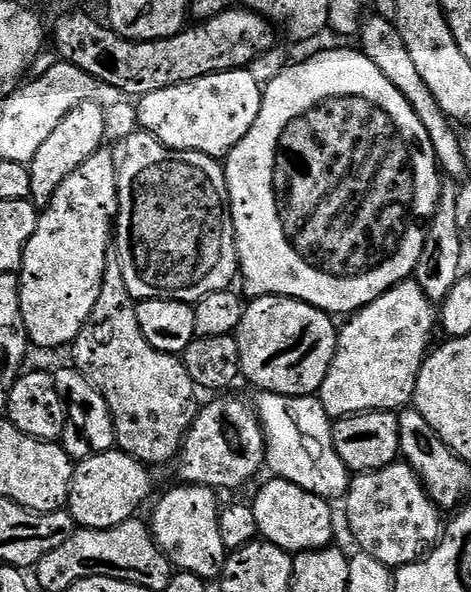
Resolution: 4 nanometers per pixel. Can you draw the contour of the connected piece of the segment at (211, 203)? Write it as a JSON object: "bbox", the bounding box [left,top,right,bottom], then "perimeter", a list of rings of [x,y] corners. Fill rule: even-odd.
{"bbox":[116,131,240,303],"perimeter":[[[135,131],[126,141],[126,146],[122,149],[122,157],[120,153],[120,160],[116,165],[116,172],[118,175],[118,215],[116,218],[116,260],[120,263],[120,267],[124,271],[124,283],[128,283],[128,292],[138,301],[147,301],[148,299],[168,299],[169,301],[185,301],[187,303],[197,303],[204,295],[212,295],[216,291],[224,291],[233,286],[235,277],[239,276],[240,266],[238,264],[238,242],[234,240],[234,220],[230,214],[230,192],[226,186],[226,170],[213,157],[205,157],[203,153],[181,153],[179,149],[170,149],[166,145],[162,145],[151,135],[151,133],[144,133]]]}

